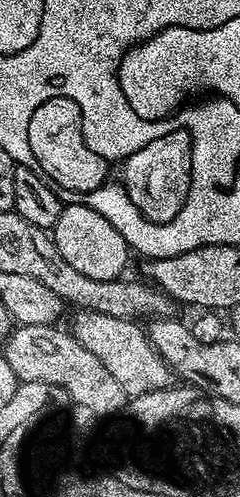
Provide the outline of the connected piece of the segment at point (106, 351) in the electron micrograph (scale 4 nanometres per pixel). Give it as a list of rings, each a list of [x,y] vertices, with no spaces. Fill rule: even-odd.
[[[82,310],[74,313],[69,331],[71,335],[93,354],[121,382],[123,391],[128,397],[143,396],[146,392],[151,392],[154,388],[170,388],[173,384],[173,373],[161,358],[161,354],[155,352],[155,347],[151,345],[147,338],[146,331],[142,327],[138,328],[134,319],[122,320],[113,318],[109,314],[97,314],[96,312],[85,312]]]

